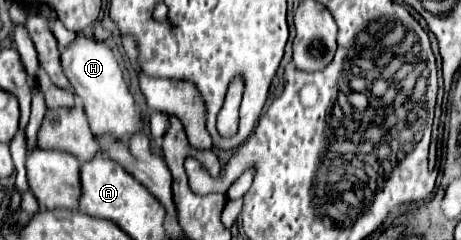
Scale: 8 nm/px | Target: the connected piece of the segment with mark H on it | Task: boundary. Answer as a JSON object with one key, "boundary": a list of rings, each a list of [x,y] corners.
{"boundary":[[[76,34],[74,42],[60,50],[60,64],[64,76],[74,88],[76,96],[84,104],[90,128],[94,134],[110,134],[112,138],[130,138],[134,132],[142,130],[142,116],[134,106],[134,98],[128,92],[122,70],[112,54],[112,50],[102,40],[92,40],[90,36]]]}

